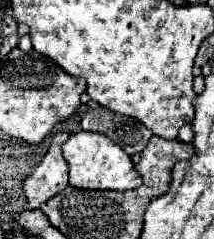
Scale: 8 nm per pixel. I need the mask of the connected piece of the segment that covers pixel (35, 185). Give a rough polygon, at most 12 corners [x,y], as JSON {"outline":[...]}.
{"outline":[[57,133],[43,161],[23,181],[29,209],[67,187],[67,163]]}

